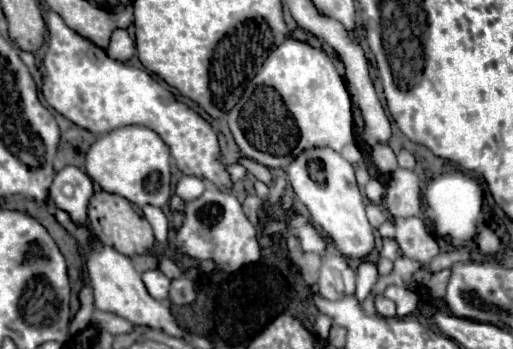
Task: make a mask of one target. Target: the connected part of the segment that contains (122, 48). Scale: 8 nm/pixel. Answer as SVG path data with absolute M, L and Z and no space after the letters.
M116 30L110 38L110 46L106 48L106 54L114 60L126 62L134 54L134 40L128 36L126 30Z

